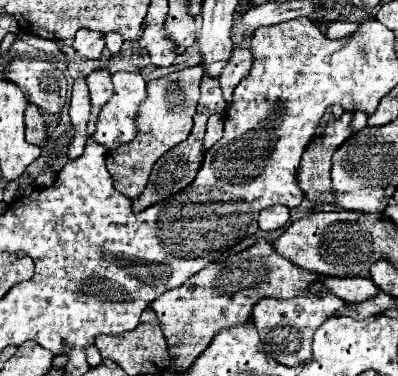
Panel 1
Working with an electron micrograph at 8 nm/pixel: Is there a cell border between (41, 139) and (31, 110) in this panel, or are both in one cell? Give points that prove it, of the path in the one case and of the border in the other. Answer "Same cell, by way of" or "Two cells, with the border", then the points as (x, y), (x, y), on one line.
Same cell, by way of (39, 125)

